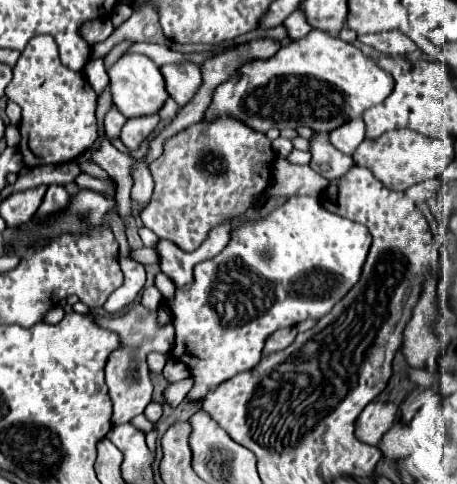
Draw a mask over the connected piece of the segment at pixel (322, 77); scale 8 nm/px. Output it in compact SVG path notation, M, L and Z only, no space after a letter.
M313 29L305 37L283 45L273 57L247 63L235 77L221 83L205 119L231 115L261 133L271 127L297 129L301 125L331 133L347 119L361 117L365 109L379 105L393 85L391 75L383 73L357 47Z

